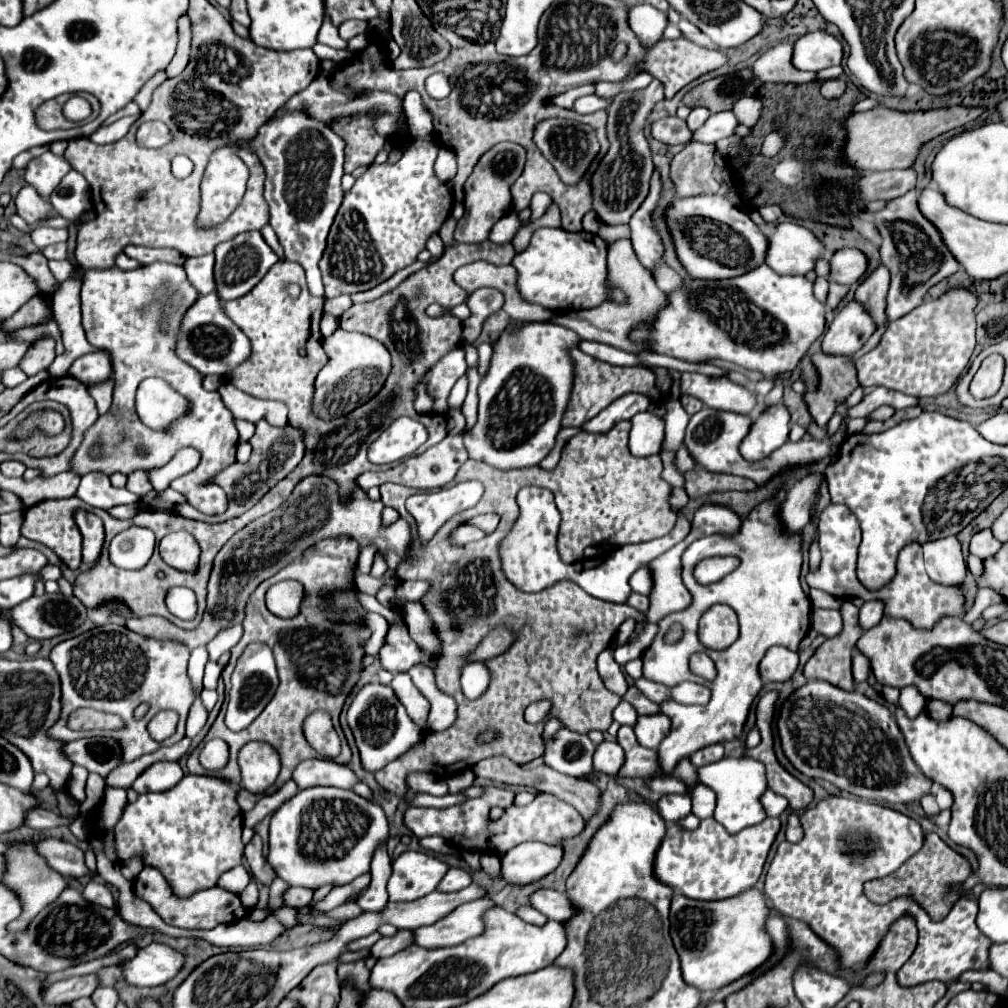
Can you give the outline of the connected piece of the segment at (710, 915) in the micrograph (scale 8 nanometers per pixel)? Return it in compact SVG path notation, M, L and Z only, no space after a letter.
M758 888L714 902L674 894L670 904L670 936L680 956L684 980L702 992L716 992L766 964L774 952L774 942L766 932L768 918L770 906Z

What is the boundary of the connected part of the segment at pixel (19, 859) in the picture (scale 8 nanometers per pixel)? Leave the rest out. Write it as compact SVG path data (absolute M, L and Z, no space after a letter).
M32 842L14 844L14 848L10 848L8 854L4 854L4 856L6 856L6 862L8 862L8 870L6 870L6 876L4 876L4 884L6 884L8 888L12 888L12 890L20 896L22 904L24 904L22 916L20 916L16 922L12 922L10 928L12 928L12 930L24 930L24 928L28 926L28 922L30 922L44 906L48 906L52 900L56 900L56 898L60 896L60 892L66 888L68 882L64 880L62 874L56 874L56 872L44 862L44 858L36 856Z

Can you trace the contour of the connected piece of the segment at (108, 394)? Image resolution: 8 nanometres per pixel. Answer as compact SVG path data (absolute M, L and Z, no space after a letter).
M110 376L107 381L88 388L90 394L92 394L94 400L96 400L96 406L98 406L98 412L100 412L100 414L108 412L108 408L110 408L110 404L112 404L112 388L114 388L112 376Z

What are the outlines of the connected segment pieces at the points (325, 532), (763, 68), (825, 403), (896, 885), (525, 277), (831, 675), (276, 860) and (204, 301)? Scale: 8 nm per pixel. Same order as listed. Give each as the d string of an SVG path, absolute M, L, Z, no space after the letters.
M396 466L386 472L364 472L358 478L356 492L352 494L352 504L340 504L338 500L338 488L336 484L326 476L308 476L304 478L294 492L288 496L286 504L278 510L268 512L266 516L250 522L246 528L236 532L232 540L218 552L214 560L214 568L208 582L208 610L204 614L204 620L196 630L178 630L178 626L170 624L168 620L160 616L150 618L128 618L126 626L142 636L154 638L154 640L174 640L184 644L188 650L194 650L196 646L208 644L220 630L240 624L244 620L244 608L250 598L250 594L258 588L258 584L270 576L274 576L278 570L288 566L294 556L300 556L304 550L312 548L312 544L318 544L324 538L336 538L336 536L348 536L354 538L360 546L376 544L380 552L384 552L388 562L387 572L384 578L376 579L370 573L356 572L356 588L368 595L375 596L385 584L398 584L396 580L396 568L400 566L400 560L406 560L410 542L412 542L412 530L406 520L400 518L400 524L390 524L388 528L382 526L382 504L372 502L366 492L372 486L380 486L384 482L396 482Z
M782 40L774 48L766 50L756 62L754 62L754 74L762 82L810 82L816 80L816 72L800 72L792 64L792 50L794 40Z
M816 352L812 356L812 364L818 372L818 388L816 392L804 392L802 396L816 424L826 428L836 404L850 396L860 384L856 378L856 368L848 356L828 356Z
M928 834L924 840L924 848L916 856L906 860L904 866L900 866L894 874L886 876L884 880L866 882L864 892L868 900L878 904L886 904L900 896L910 896L930 914L932 920L938 922L952 910L956 900L960 900L958 884L962 884L970 874L972 874L972 868L964 856L960 856L950 846L946 846L938 834Z
M538 228L532 236L532 244L514 256L518 290L526 302L540 304L550 310L596 308L608 296L618 296L618 290L608 292L606 288L606 252L606 242L596 234Z
M850 600L842 604L840 612L844 618L844 630L838 636L828 638L814 652L814 656L804 666L804 676L814 680L826 680L832 686L850 692L854 690L852 652L864 630L858 622L858 608Z
M314 786L300 790L296 796L286 800L270 820L270 852L268 862L276 874L290 886L320 888L322 884L348 884L354 878L370 872L370 860L380 844L388 840L388 820L380 804L366 800L352 790Z
M216 292L208 296L200 296L198 302L184 314L176 352L184 362L194 366L202 376L208 374L224 376L232 372L232 368L240 366L242 360L246 360L252 354L248 336L244 336L244 332L240 332L240 328L236 328L236 324L226 316L222 308L222 300L216 296Z

